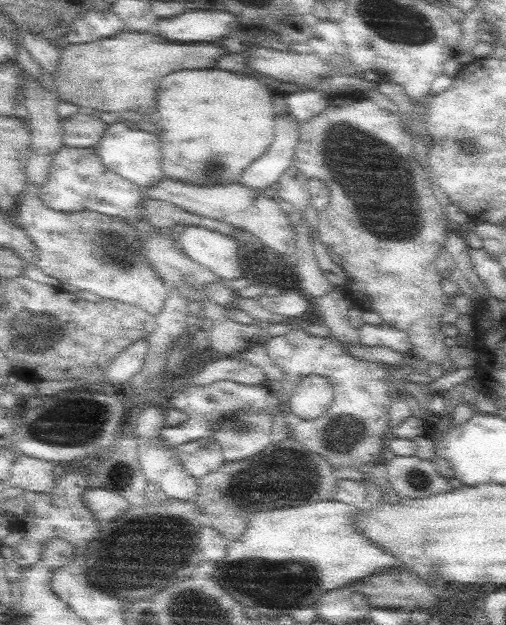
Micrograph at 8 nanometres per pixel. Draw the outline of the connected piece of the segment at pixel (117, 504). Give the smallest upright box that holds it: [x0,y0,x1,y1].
[84,485,131,524]

